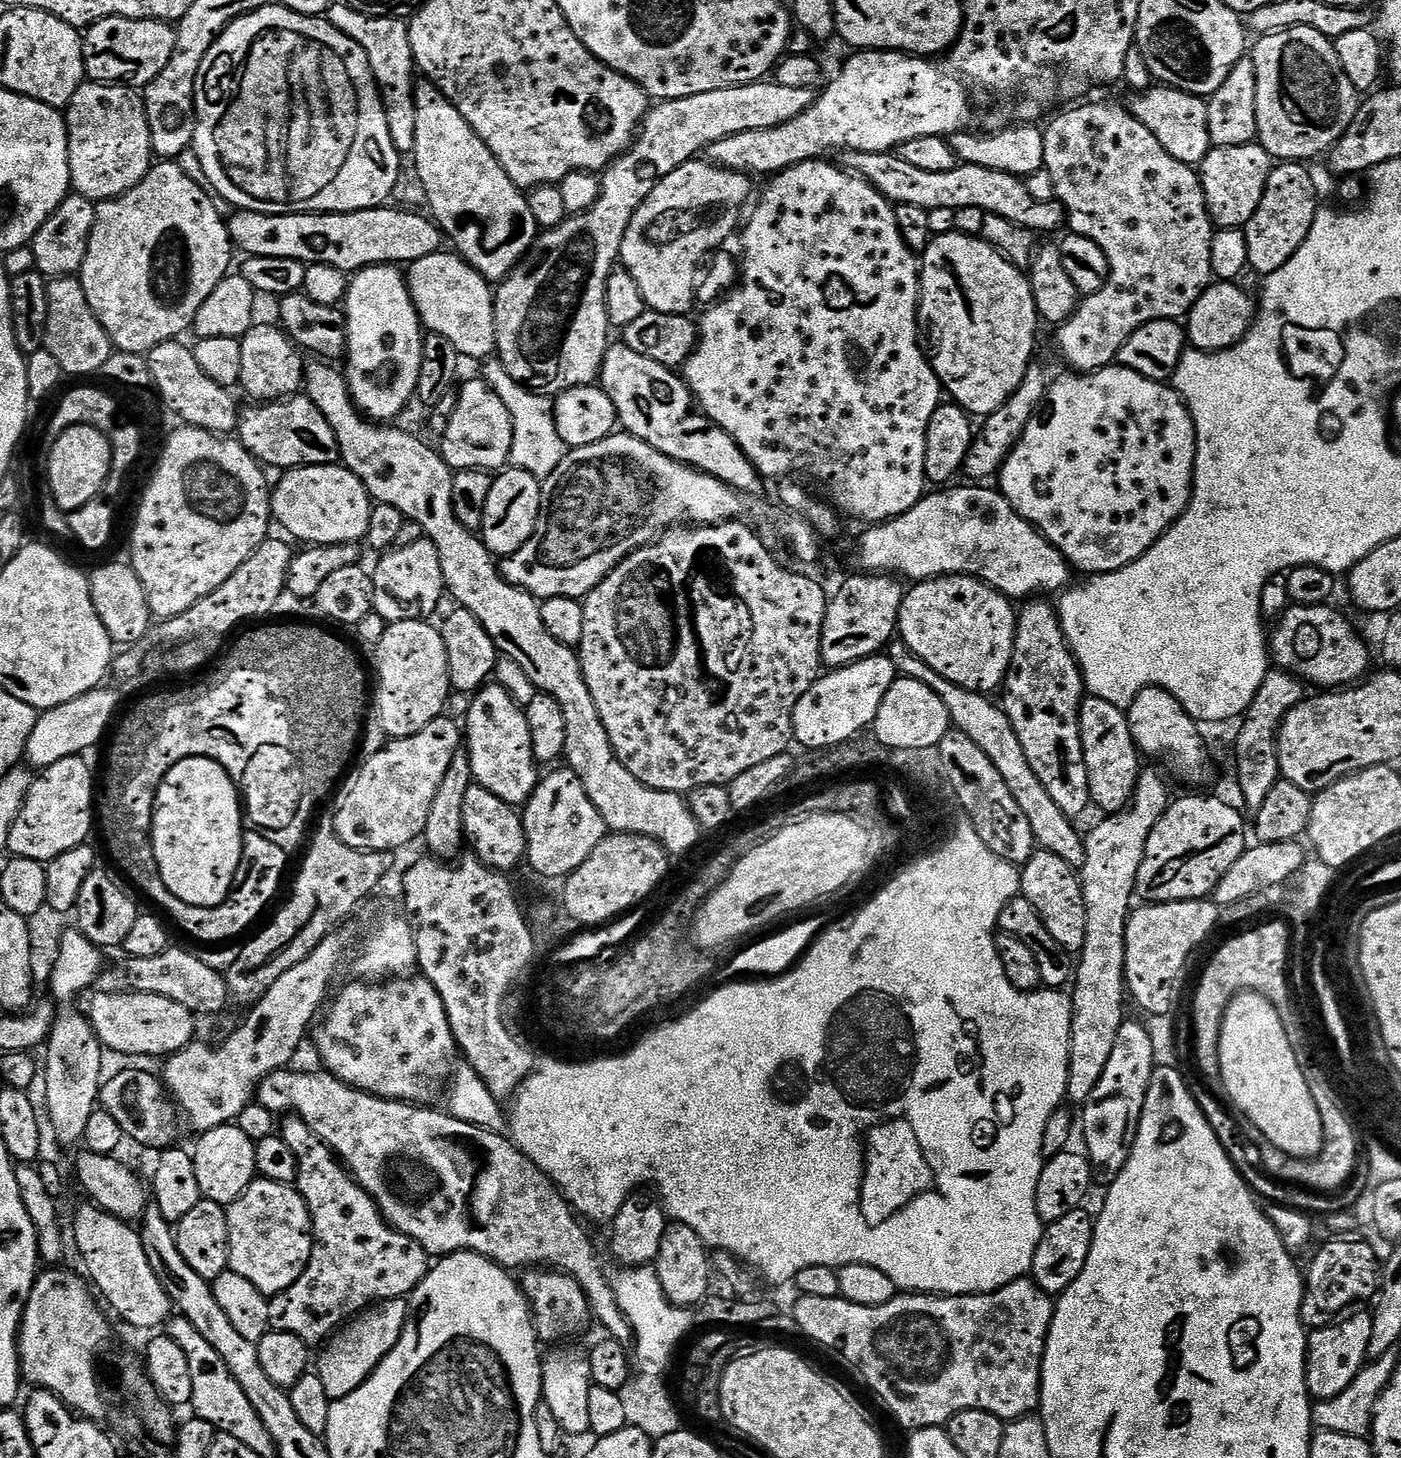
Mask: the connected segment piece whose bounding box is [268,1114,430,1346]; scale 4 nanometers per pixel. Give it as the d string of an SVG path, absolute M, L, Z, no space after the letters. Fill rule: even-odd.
M288 1114L279 1121L278 1134L286 1142L286 1146L290 1146L290 1150L294 1150L294 1158L298 1160L298 1174L296 1175L295 1189L300 1193L302 1199L306 1202L308 1212L312 1216L312 1253L308 1259L308 1264L304 1268L304 1272L298 1278L298 1282L294 1282L294 1286L290 1286L285 1292L280 1292L268 1301L268 1309L270 1310L270 1318L268 1319L269 1329L277 1332L285 1332L286 1334L294 1334L298 1338L302 1338L310 1346L319 1345L321 1342L327 1341L347 1321L349 1318L355 1317L364 1311L365 1308L382 1300L399 1300L407 1297L415 1290L424 1280L424 1275L428 1273L430 1267L430 1253L425 1250L418 1242L414 1242L414 1238L410 1238L406 1234L397 1232L384 1215L380 1213L379 1206L370 1198L370 1194L359 1182L353 1178L352 1173L340 1163L335 1152L319 1140L317 1136L310 1130L310 1126L306 1126L306 1122L298 1115Z

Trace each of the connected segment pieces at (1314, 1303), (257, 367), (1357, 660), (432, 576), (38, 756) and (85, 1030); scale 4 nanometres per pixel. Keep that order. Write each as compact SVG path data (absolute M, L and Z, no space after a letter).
M1332 1238L1329 1244L1321 1243L1316 1256L1307 1265L1300 1317L1309 1329L1321 1327L1326 1318L1339 1317L1349 1311L1347 1308L1351 1304L1359 1300L1371 1301L1377 1295L1382 1275L1381 1261L1376 1261L1376 1252L1366 1241L1348 1239L1352 1238Z
M253 323L252 329L239 339L242 346L242 374L239 387L256 402L287 400L305 387L305 357L283 327L272 324Z
M1292 604L1275 621L1270 635L1270 656L1277 669L1300 677L1305 685L1317 684L1320 690L1343 690L1369 675L1372 656L1360 641L1356 628L1332 606Z
M425 538L381 555L376 568L371 569L374 582L374 610L388 624L403 620L428 620L436 612L440 599L446 596L438 548Z
M108 687L95 688L94 691L82 694L62 706L39 713L26 751L27 763L33 769L43 770L54 766L54 762L62 762L62 758L67 756L87 753L87 748L94 747L103 738L104 731L107 730L108 723L111 722L112 715L115 714L116 707L120 704L115 690Z
M61 1011L52 1024L51 1034L48 1036L44 1046L46 1050L46 1066L42 1068L42 1084L44 1080L44 1094L46 1096L46 1106L48 1112L52 1115L52 1128L56 1134L57 1140L64 1146L72 1144L79 1145L83 1139L88 1123L88 1118L97 1111L100 1098L100 1085L102 1075L100 1071L104 1068L104 1056L106 1049L96 1036L92 1024L87 1015L80 1012Z

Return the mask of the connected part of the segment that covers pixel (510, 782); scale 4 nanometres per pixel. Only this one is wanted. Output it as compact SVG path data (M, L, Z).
M497 682L485 684L471 697L471 700L472 705L468 708L468 728L466 724L466 747L472 767L473 781L497 795L504 803L513 806L527 804L538 783L538 775L536 776L538 765L530 742L530 726L524 717L524 708L517 704L515 698Z

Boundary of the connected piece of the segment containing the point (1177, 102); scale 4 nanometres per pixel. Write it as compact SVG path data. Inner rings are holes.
M1153 86L1147 92L1141 92L1131 97L1130 111L1162 146L1178 162L1198 166L1206 158L1206 154L1214 147L1210 138L1210 126L1208 125L1208 101L1205 97L1186 94L1177 88L1167 86Z

